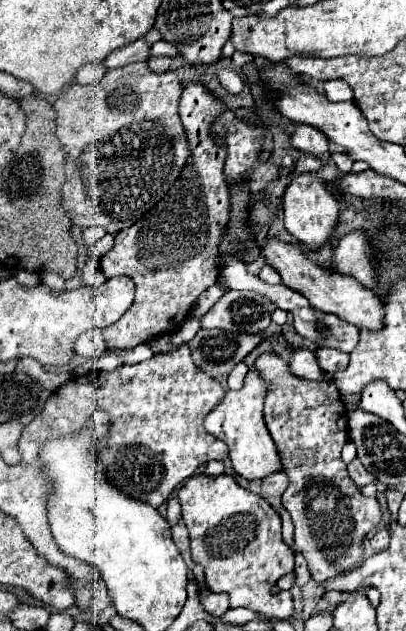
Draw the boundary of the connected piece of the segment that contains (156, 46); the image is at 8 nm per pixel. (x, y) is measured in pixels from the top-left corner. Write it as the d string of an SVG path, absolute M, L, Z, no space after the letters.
M157 41L157 43L153 43L151 45L151 49L149 49L149 55L153 55L153 57L157 57L157 55L167 55L167 57L177 57L179 53L177 53L177 47L173 47L169 41Z

